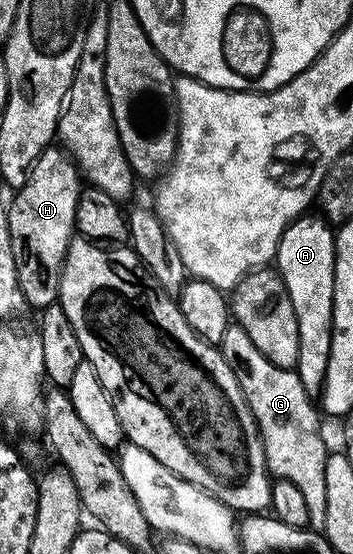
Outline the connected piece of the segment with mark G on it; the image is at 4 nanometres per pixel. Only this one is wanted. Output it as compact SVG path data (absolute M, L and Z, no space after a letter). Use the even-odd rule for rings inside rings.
M238 325L228 326L221 344L221 350L225 361L234 369L245 401L249 405L249 409L252 411L253 417L259 426L259 433L263 439L263 452L267 458L268 472L275 479L293 481L293 485L297 485L297 489L301 489L301 493L305 493L305 502L309 504L309 509L311 510L310 526L315 529L322 528L327 516L325 461L329 454L329 448L327 448L326 441L323 440L322 433L319 432L320 412L317 410L317 407L317 412L315 412L315 407L311 404L314 403L312 396L308 395L305 385L301 385L301 377L298 370L273 365L273 361L269 361L259 352L257 345L253 345L253 341L249 341L245 329Z

